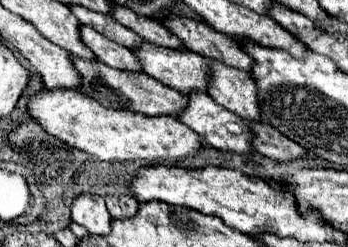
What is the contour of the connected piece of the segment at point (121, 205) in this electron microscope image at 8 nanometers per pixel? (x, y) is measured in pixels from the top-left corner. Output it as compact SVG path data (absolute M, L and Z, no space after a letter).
M108 195L106 197L106 207L110 211L110 215L114 219L126 219L126 217L134 217L138 211L138 201L130 195Z

